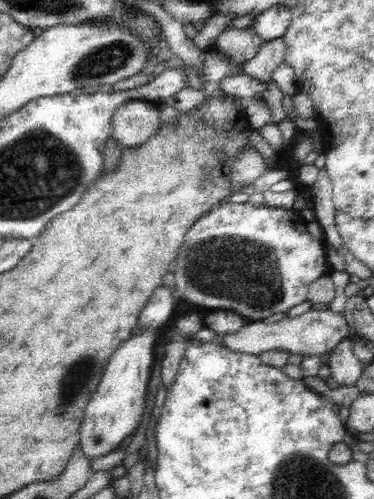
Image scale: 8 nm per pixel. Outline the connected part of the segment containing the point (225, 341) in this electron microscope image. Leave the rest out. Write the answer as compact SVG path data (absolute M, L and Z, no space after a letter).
M309 309L299 317L285 317L278 323L263 323L262 320L249 321L248 324L232 334L217 338L220 345L228 347L231 351L239 353L252 353L258 355L265 351L287 351L301 356L320 356L330 352L341 339L349 335L350 326L346 321L344 312Z

